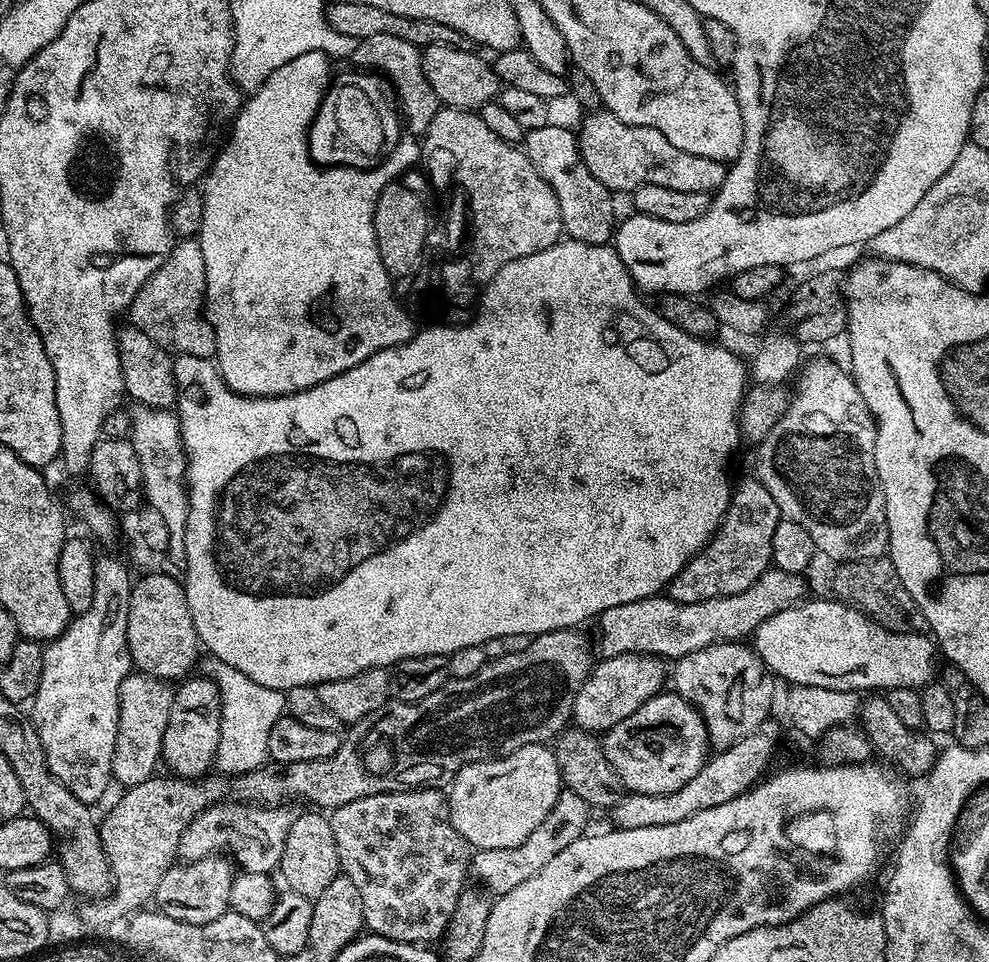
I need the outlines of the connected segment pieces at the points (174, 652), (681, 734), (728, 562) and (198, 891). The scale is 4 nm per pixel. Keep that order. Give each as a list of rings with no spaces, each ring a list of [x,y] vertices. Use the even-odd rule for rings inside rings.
[[[152,572],[133,583],[126,638],[135,671],[145,676],[176,682],[187,677],[195,664],[197,667],[202,645],[194,630],[194,618],[190,618],[184,585],[177,577],[175,580],[164,572]]]
[[[672,690],[661,691],[659,696],[650,698],[642,706],[638,706],[638,710],[630,714],[630,718],[622,718],[618,726],[603,733],[602,743],[610,766],[618,773],[620,783],[629,793],[670,794],[678,790],[678,786],[686,786],[686,782],[690,782],[690,778],[694,778],[694,774],[700,772],[710,752],[708,727],[700,717],[700,711]]]
[[[759,478],[735,485],[728,513],[712,539],[689,560],[666,589],[666,595],[683,604],[701,604],[710,598],[742,594],[762,578],[772,564],[774,526],[781,520],[778,502],[766,490]]]
[[[213,854],[204,860],[173,864],[170,870],[166,870],[166,874],[162,874],[162,882],[158,882],[154,897],[155,907],[170,918],[187,924],[214,922],[214,918],[229,911],[228,899],[234,868],[231,863],[228,865],[220,859],[222,858]]]

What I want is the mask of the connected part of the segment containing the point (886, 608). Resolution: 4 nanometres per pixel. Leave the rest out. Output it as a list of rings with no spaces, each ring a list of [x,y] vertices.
[[[875,556],[873,560],[850,560],[835,565],[832,588],[835,599],[856,608],[871,620],[892,632],[928,632],[926,614],[910,598],[910,590],[902,586],[898,570],[894,570],[891,560]]]

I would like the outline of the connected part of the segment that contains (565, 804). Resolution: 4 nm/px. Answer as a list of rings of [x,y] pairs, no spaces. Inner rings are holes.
[[[561,791],[558,802],[554,802],[554,810],[550,810],[542,826],[538,826],[538,830],[530,838],[526,838],[526,842],[509,848],[481,848],[473,851],[471,875],[475,879],[477,876],[481,880],[479,883],[496,896],[514,890],[514,886],[522,886],[526,878],[534,878],[534,874],[538,874],[538,870],[542,870],[546,862],[551,862],[557,854],[566,850],[566,846],[570,846],[570,842],[578,842],[578,838],[589,831],[588,812],[590,813],[590,806],[585,800],[578,798],[578,794]]]

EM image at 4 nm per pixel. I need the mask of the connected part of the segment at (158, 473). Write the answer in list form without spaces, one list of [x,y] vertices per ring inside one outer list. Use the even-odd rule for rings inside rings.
[[[136,404],[132,412],[130,439],[142,466],[143,499],[147,507],[158,510],[166,530],[170,530],[170,542],[166,559],[182,570],[186,566],[186,518],[188,517],[188,462],[184,454],[184,443],[180,441],[180,417],[166,408],[148,408]]]

